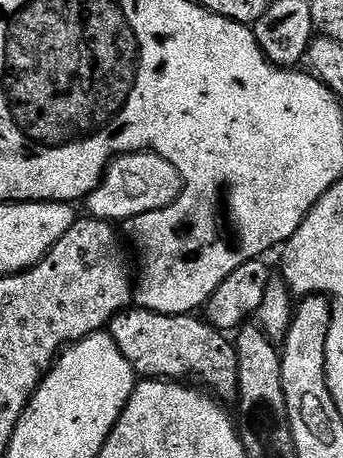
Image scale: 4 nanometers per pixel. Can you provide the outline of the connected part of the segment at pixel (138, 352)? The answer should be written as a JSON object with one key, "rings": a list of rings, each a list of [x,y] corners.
{"rings":[[[134,306],[118,313],[110,321],[108,335],[114,339],[116,346],[120,346],[120,354],[128,358],[139,377],[167,382],[193,382],[209,390],[219,401],[237,401],[238,351],[234,348],[234,340],[206,323],[205,319],[194,314],[160,314]]]}

